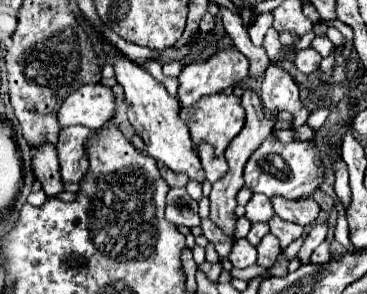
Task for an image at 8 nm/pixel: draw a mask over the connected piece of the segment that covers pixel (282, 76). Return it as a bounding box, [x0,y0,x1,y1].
[260,64,308,126]

